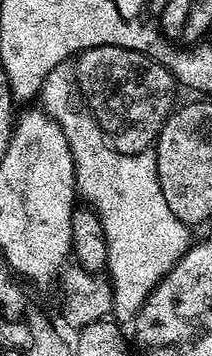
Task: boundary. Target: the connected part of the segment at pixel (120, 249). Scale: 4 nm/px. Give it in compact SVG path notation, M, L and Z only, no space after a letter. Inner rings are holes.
M67 61L56 65L48 77L44 77L42 90L36 96L41 110L45 111L60 129L64 129L64 137L68 137L68 149L74 162L74 182L79 196L100 217L100 225L104 225L104 237L108 241L108 261L106 271L114 286L113 318L119 324L133 324L138 310L144 301L154 292L154 287L180 261L182 254L192 245L191 228L181 223L168 209L168 201L164 201L164 193L160 193L160 177L156 173L156 157L153 150L141 151L135 155L125 155L112 146L101 125L94 120L94 115L87 111L78 93L74 81L74 64Z

